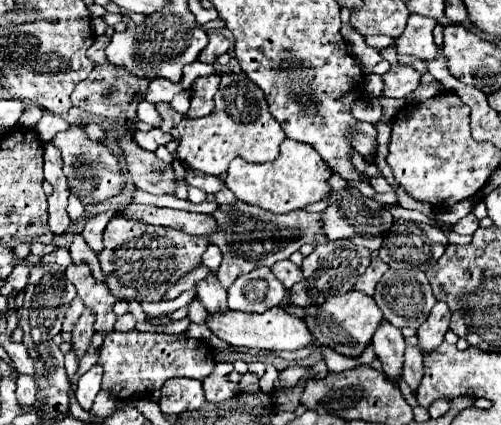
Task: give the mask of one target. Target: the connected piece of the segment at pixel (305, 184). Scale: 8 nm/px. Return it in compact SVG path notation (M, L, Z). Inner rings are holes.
M285 138L279 156L273 162L249 164L243 158L235 158L229 164L225 184L241 202L265 208L275 214L285 214L291 210L301 210L311 202L323 200L323 196L331 190L329 176L329 164L317 154L317 150L313 150L313 146Z

